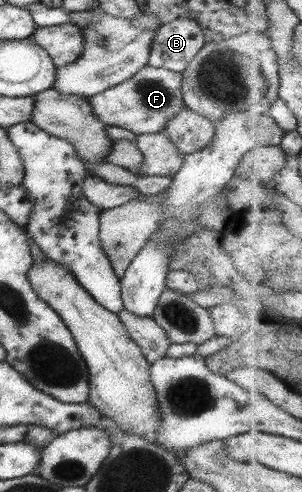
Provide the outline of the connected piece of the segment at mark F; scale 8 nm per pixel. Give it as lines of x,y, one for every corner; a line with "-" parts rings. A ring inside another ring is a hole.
144,66
125,82
95,94
90,98
89,106
93,116
102,124
119,126
135,135
160,133
166,122
184,108
181,100
181,74
164,68

